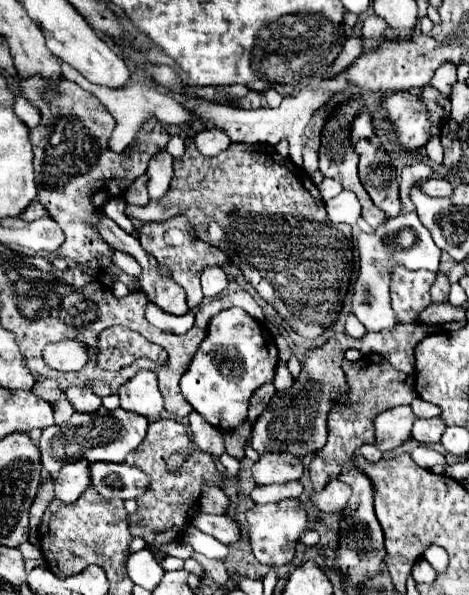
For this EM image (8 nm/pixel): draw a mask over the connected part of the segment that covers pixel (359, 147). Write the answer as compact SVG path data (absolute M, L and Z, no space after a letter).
M367 139L357 141L355 151L359 153L359 177L365 191L389 219L397 217L401 213L401 201L389 153L371 145Z

